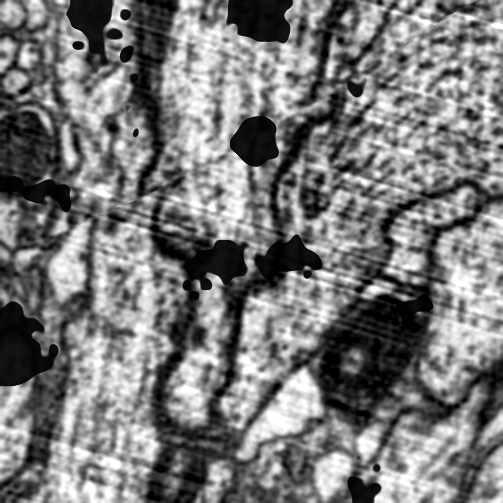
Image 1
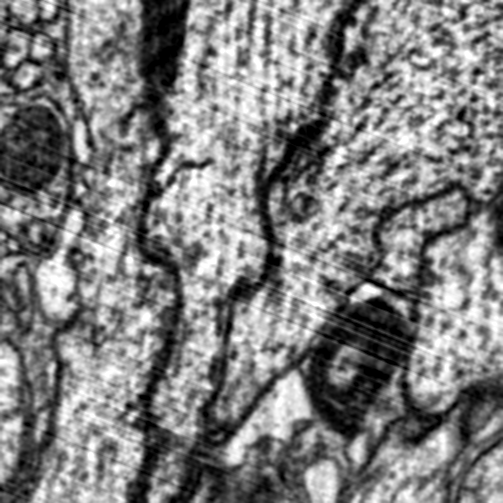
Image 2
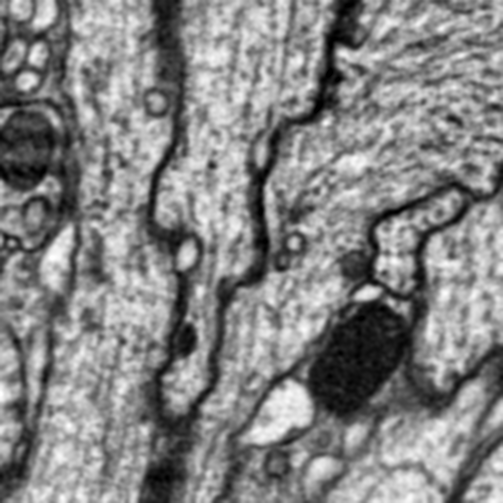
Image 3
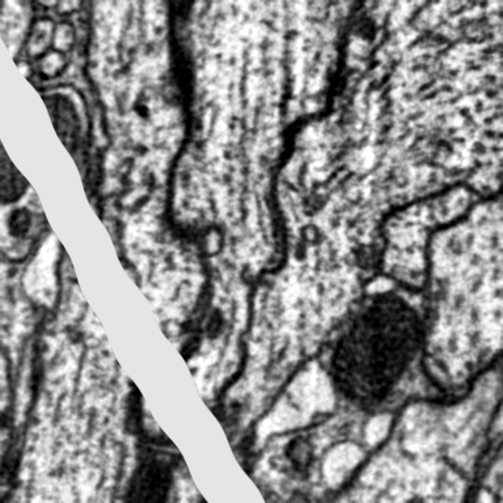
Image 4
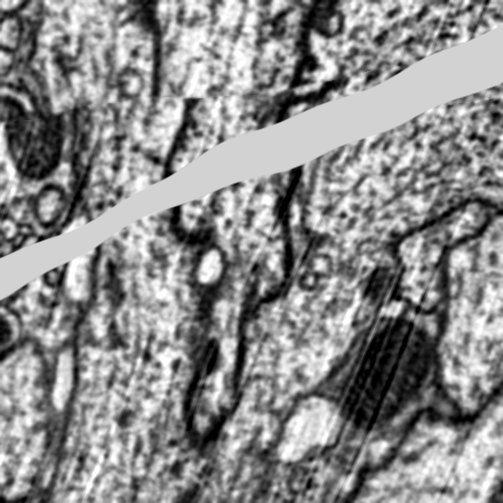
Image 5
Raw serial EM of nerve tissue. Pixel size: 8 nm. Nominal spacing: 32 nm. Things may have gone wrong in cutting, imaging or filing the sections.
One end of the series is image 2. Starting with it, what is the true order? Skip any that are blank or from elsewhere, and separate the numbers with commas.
2, 1, 4, 3, 5

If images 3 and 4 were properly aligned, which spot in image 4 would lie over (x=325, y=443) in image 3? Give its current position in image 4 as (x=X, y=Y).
(x=346, y=430)

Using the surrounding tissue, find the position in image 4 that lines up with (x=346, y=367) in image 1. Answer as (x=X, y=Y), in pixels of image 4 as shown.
(x=355, y=359)

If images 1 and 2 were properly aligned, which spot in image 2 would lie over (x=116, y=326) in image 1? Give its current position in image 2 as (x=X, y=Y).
(x=104, y=331)

